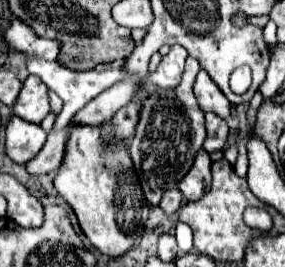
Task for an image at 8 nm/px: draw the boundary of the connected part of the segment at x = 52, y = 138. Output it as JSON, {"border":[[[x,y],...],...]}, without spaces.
{"border":[[[63,129],[59,133],[49,133],[43,149],[25,165],[29,175],[37,177],[37,175],[51,173],[51,171],[59,169],[59,163],[63,161],[63,147],[67,141],[67,131],[69,129]]]}

